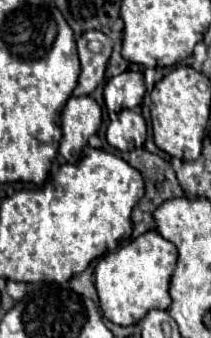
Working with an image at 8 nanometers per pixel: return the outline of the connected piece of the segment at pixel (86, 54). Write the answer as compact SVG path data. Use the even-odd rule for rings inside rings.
M87 32L77 40L79 60L81 60L81 76L77 82L77 88L73 90L73 96L89 96L105 76L105 68L111 56L111 38L103 32Z

